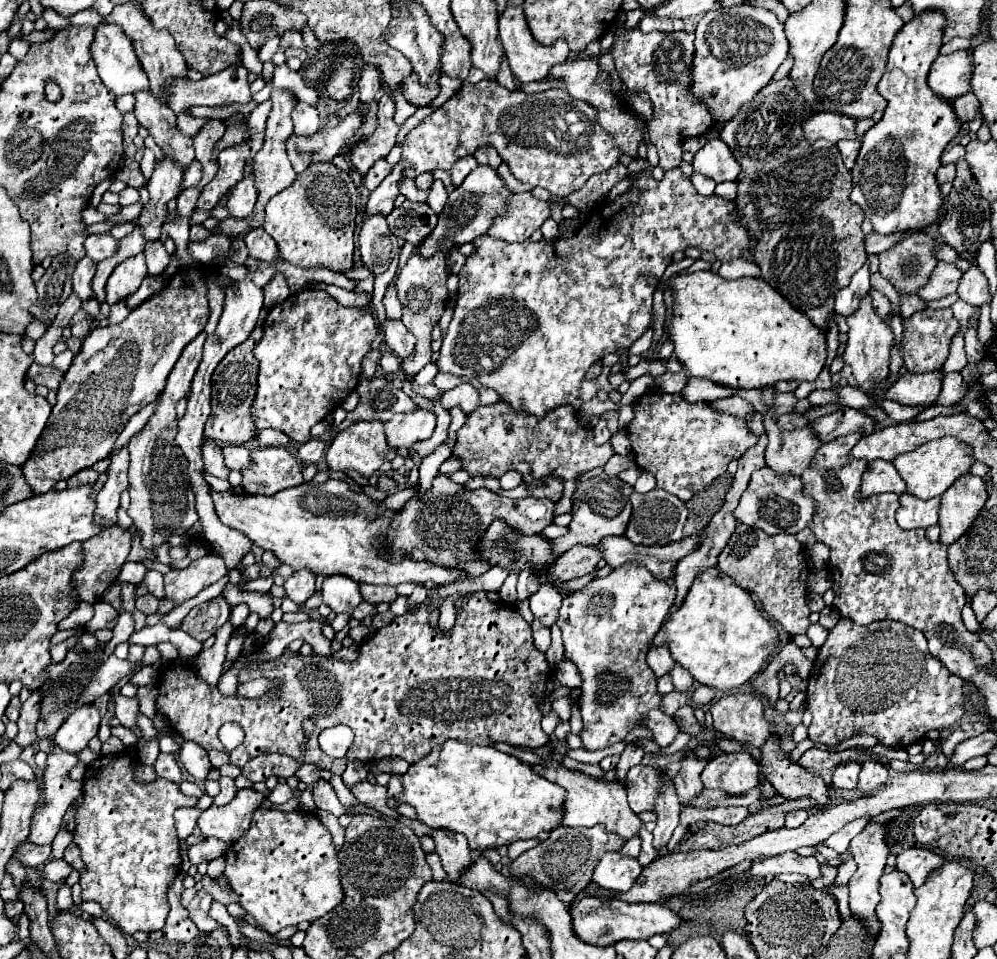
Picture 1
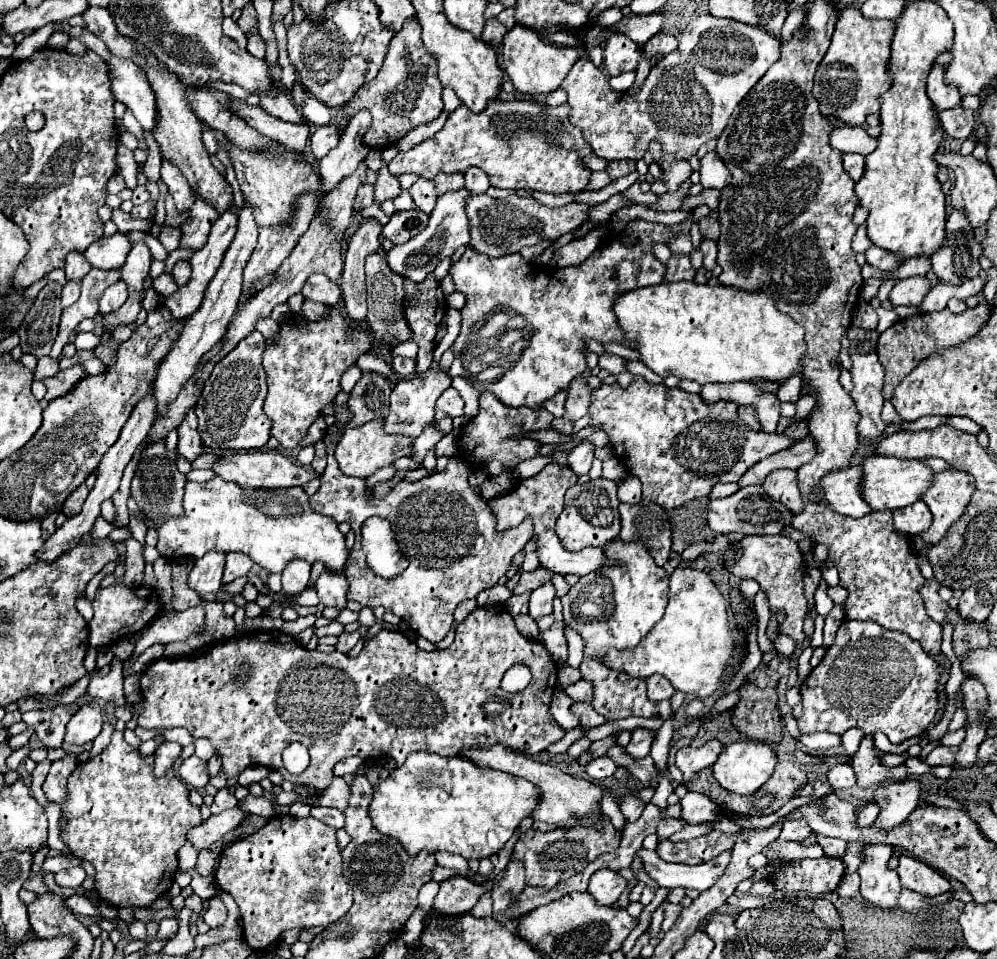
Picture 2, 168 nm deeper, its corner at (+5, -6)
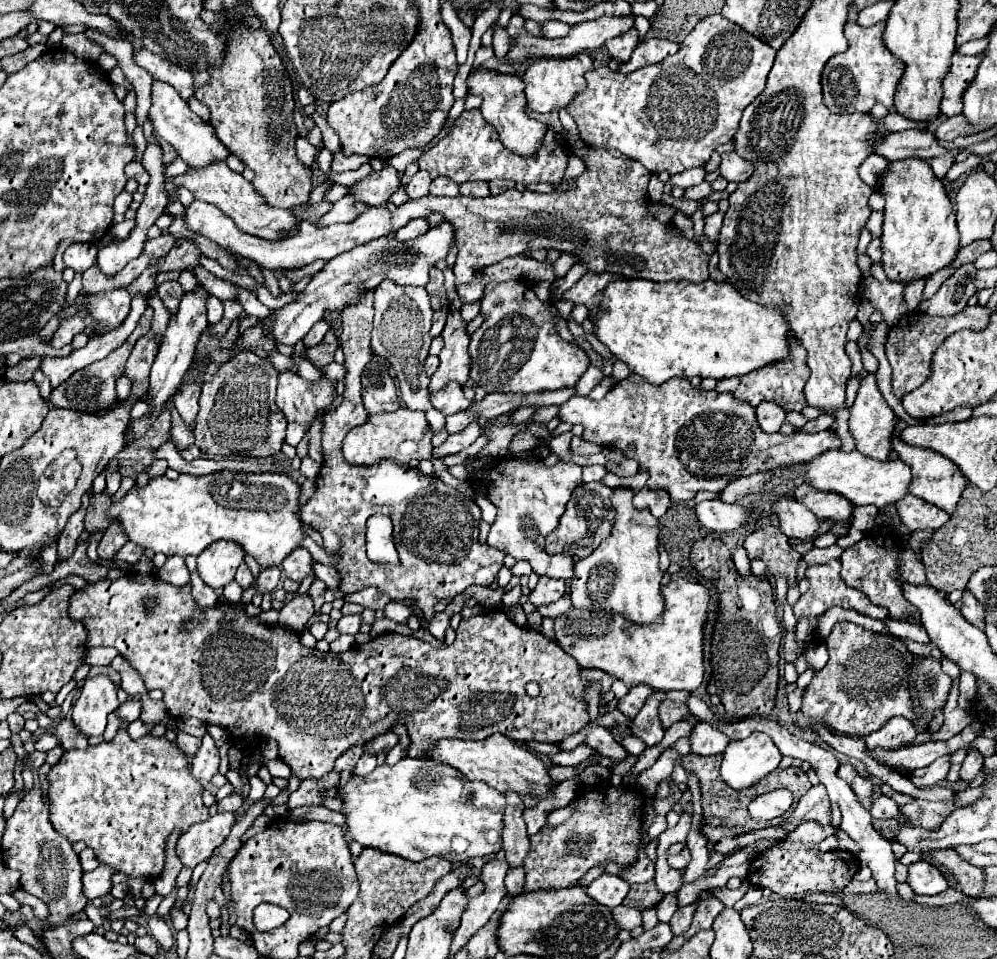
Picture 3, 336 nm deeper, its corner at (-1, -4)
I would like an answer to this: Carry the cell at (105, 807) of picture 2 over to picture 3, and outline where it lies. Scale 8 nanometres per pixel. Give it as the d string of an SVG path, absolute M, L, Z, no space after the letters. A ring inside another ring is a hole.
M118 729L116 737L108 743L104 741L100 745L90 745L84 751L64 751L60 761L50 767L46 779L50 797L50 821L56 831L70 841L84 841L94 849L100 863L110 865L128 877L146 877L148 881L156 879L164 869L168 833L176 827L188 831L194 823L208 819L208 809L202 803L202 783L192 777L188 759L178 749L178 745L164 737L144 735L140 739L132 739L126 729Z

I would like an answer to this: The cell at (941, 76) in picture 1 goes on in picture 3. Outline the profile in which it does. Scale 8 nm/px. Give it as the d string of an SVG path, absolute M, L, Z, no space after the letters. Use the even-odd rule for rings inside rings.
M960 53L952 55L950 71L946 73L946 77L942 81L944 97L942 97L940 113L944 117L952 117L952 115L962 113L962 95L964 95L966 87L970 87L970 83L974 81L976 69L978 69L976 57L960 55Z

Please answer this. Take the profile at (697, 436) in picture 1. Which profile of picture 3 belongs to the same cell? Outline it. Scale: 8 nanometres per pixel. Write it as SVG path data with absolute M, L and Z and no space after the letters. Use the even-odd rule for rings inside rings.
M630 375L628 379L616 383L604 399L590 401L588 397L574 395L566 403L560 405L558 419L566 423L582 423L584 425L584 441L602 445L602 447L616 447L626 457L638 459L640 467L650 471L648 487L660 485L666 487L672 501L688 501L700 489L720 493L730 481L738 477L748 477L760 471L780 469L792 463L806 463L816 455L822 455L830 449L840 449L842 441L834 429L820 431L820 433L802 433L796 431L792 435L782 433L764 433L758 425L756 413L748 403L738 403L730 393L716 393L704 391L702 387L692 387L688 379L670 379L662 385L646 383L640 375Z

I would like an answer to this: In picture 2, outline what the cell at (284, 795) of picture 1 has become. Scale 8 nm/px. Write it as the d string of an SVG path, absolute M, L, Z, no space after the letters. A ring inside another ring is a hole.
M248 795L248 797L242 799L238 805L240 805L242 809L246 809L246 813L262 815L262 817L268 817L268 819L274 815L274 801L272 801L268 795L262 795L262 797Z

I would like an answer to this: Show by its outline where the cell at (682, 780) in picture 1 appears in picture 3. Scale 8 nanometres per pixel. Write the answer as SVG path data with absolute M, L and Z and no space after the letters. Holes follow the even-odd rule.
M698 723L690 735L690 743L692 743L692 753L716 755L716 753L722 753L726 749L730 739L726 733L718 731L714 725Z

